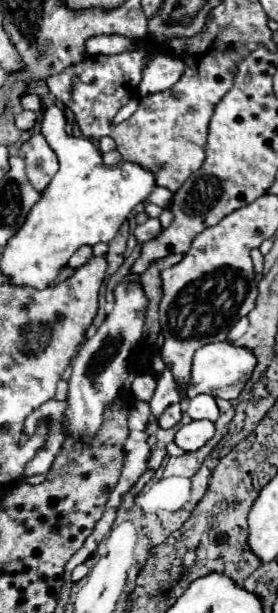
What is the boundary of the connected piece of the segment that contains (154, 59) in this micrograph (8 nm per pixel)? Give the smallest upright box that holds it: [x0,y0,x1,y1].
[137,49,185,95]

